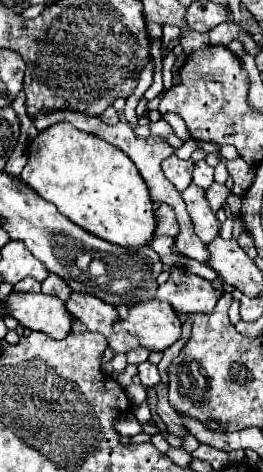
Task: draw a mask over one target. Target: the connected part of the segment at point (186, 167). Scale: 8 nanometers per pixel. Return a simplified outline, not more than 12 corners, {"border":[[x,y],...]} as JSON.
{"border":[[171,155],[163,161],[165,177],[185,191],[193,161]]}

